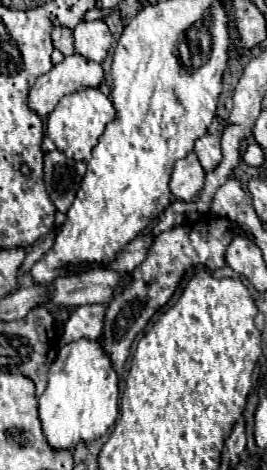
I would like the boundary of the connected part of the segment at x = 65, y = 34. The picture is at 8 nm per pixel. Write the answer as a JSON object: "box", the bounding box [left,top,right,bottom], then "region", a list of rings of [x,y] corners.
{"box":[52,28,74,56],"region":[[[54,28],[52,42],[54,42],[54,48],[60,50],[64,56],[74,54],[73,30],[70,28]]]}

